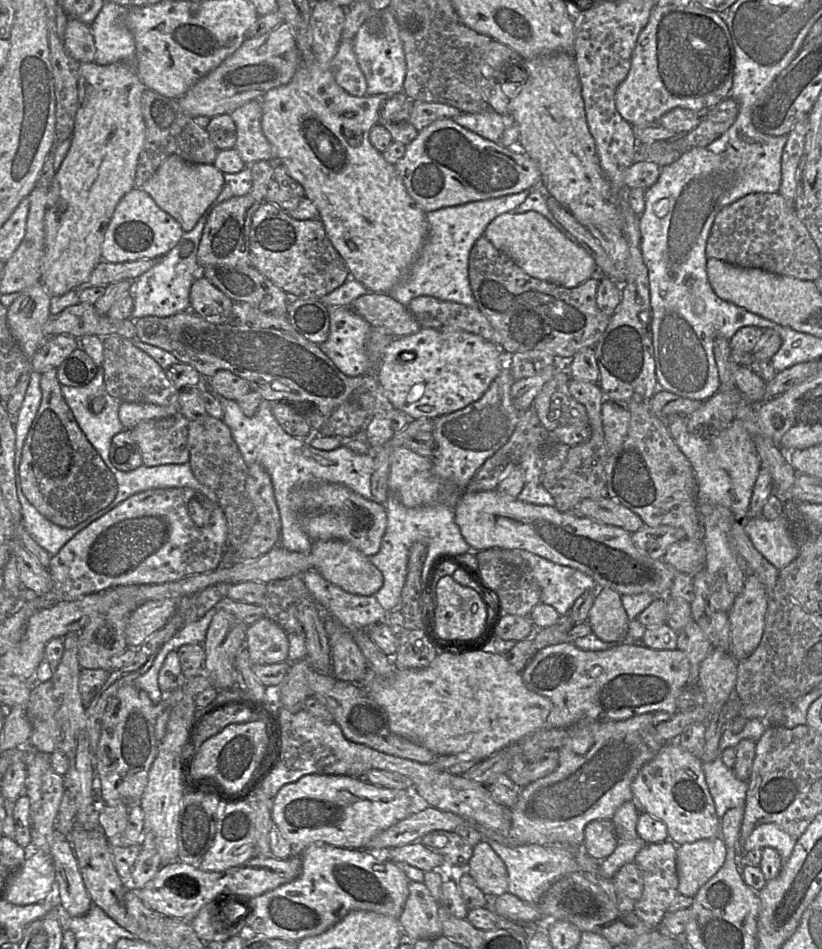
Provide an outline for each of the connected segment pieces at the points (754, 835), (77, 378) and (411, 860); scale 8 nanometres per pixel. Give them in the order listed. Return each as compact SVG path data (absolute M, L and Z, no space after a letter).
M774 823L758 825L743 844L743 852L739 856L739 863L744 864L745 853L755 849L772 847L779 853L782 862L786 862L796 844L797 838L790 836L782 828Z
M81 348L75 349L58 367L61 386L82 387L94 379L99 367Z
M421 842L392 848L384 856L395 864L409 864L423 872L438 870L447 865L440 854L429 850Z

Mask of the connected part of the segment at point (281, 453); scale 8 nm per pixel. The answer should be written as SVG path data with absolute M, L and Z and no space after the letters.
M218 394L215 395L223 408L224 416L222 420L229 427L245 464L247 466L255 463L260 464L271 477L274 496L281 519L279 544L282 547L290 551L305 553L310 551L312 545L312 540L303 530L297 516L296 492L298 490L320 484L335 483L348 487L365 499L372 498L371 478L374 472L374 456L372 453L364 455L357 454L345 445L331 451L316 449L308 443L308 440L294 438L281 428L272 413L272 402L263 400L257 413L253 417L247 417L236 401L226 399Z

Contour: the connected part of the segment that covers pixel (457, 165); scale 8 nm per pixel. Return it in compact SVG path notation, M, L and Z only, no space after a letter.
M448 118L419 131L395 168L407 192L425 213L515 194L541 184L539 167L526 153L513 152Z

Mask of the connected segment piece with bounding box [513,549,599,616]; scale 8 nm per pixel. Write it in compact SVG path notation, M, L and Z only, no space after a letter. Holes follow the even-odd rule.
M513 550L517 550L540 587L540 602L554 607L560 616L569 613L585 591L599 588L592 577L575 568L556 564L527 550ZM570 576L574 582L569 580Z

